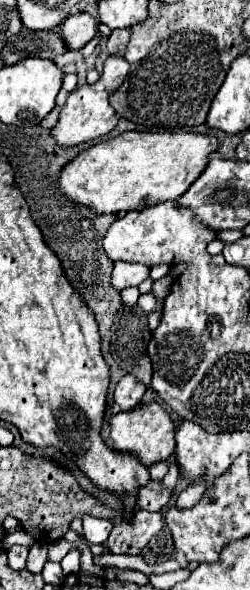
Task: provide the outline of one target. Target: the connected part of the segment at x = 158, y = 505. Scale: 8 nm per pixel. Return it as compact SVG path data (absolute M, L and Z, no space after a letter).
M150 480L150 484L140 488L136 506L142 508L142 510L148 510L148 512L158 512L170 502L170 498L174 494L176 494L176 490L168 490L162 484L162 480Z

